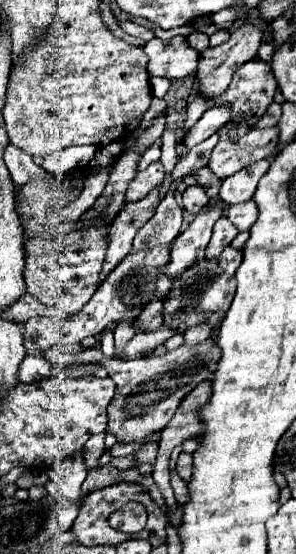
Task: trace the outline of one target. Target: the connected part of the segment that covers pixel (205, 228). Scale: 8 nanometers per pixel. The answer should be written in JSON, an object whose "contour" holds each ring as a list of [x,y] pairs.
{"contour":[[[212,204],[208,210],[200,212],[194,222],[174,240],[172,246],[172,262],[166,266],[166,276],[174,280],[174,276],[182,276],[182,272],[204,260],[204,248],[212,236],[212,228],[216,220],[222,216],[220,206]]]}

